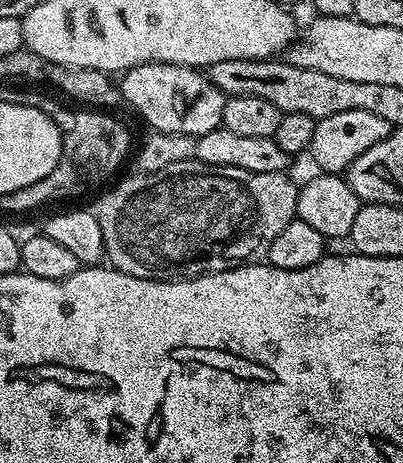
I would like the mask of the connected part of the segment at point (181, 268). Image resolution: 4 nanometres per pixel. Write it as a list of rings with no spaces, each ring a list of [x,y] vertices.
[[[197,159],[171,162],[171,166],[163,166],[158,172],[143,172],[132,174],[126,180],[121,180],[110,192],[105,192],[97,200],[95,211],[99,222],[99,231],[103,234],[105,247],[104,259],[112,267],[123,274],[131,274],[144,280],[189,280],[193,276],[207,276],[210,272],[226,272],[232,268],[241,268],[244,264],[255,264],[264,261],[271,250],[271,242],[285,229],[297,214],[298,181],[289,177],[288,171],[255,174],[251,170],[239,170],[235,166],[211,166]]]

